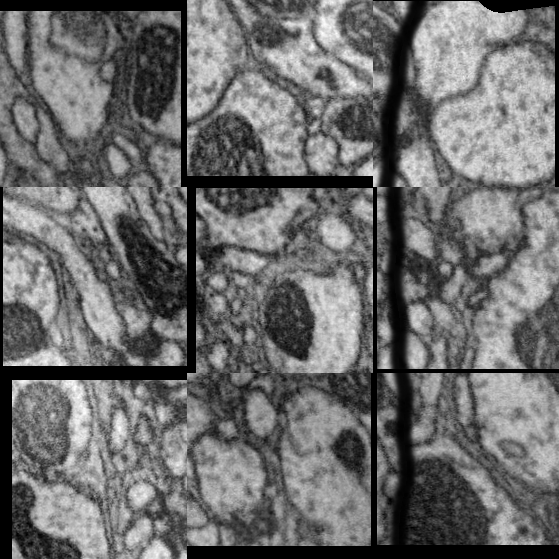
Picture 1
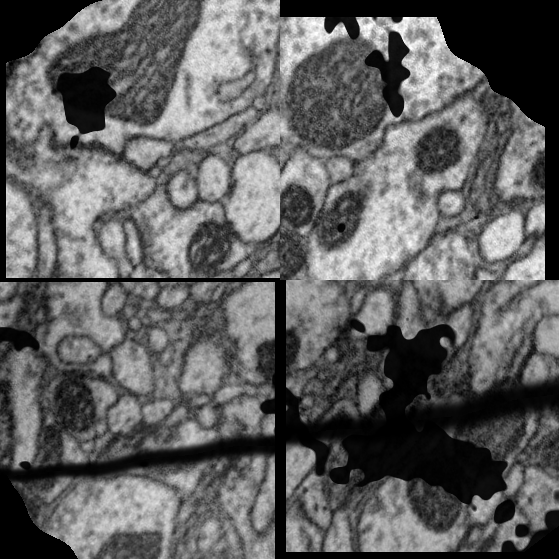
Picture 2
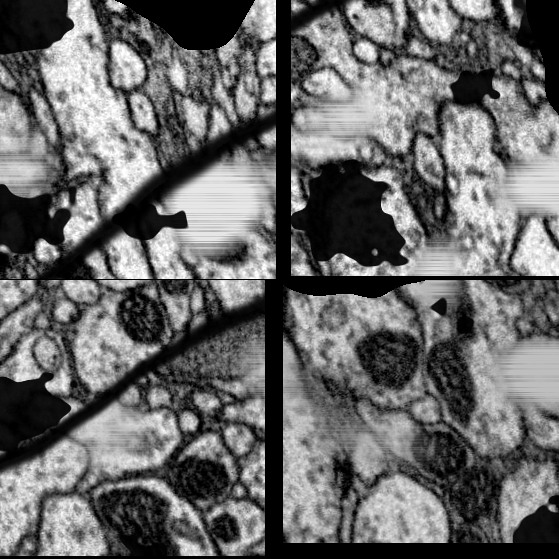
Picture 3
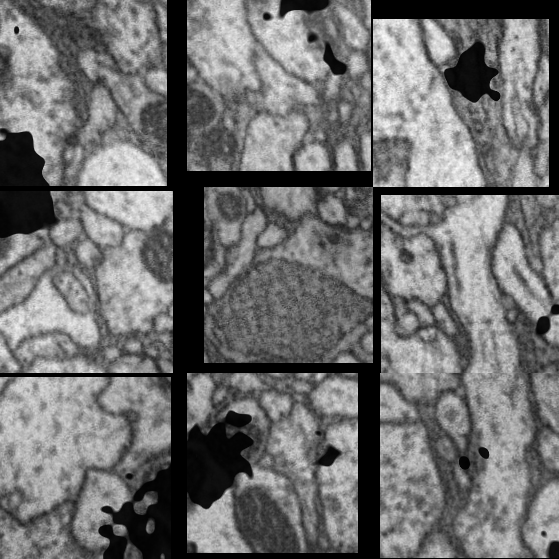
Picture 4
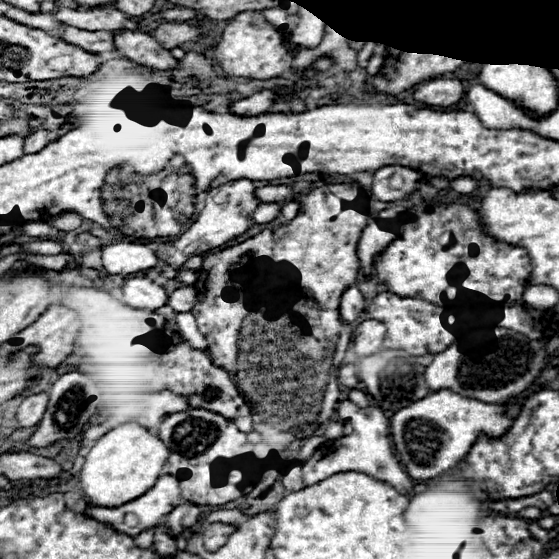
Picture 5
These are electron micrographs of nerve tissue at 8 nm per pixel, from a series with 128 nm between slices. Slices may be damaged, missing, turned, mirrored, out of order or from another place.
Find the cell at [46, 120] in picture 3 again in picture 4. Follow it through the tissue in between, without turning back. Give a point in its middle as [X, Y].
[351, 26]

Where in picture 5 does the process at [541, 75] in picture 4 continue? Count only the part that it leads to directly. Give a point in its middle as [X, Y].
[89, 40]

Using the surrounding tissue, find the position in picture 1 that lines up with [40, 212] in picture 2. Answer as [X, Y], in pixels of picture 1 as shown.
[494, 196]

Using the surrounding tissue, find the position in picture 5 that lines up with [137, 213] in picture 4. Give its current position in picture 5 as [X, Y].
[155, 454]

